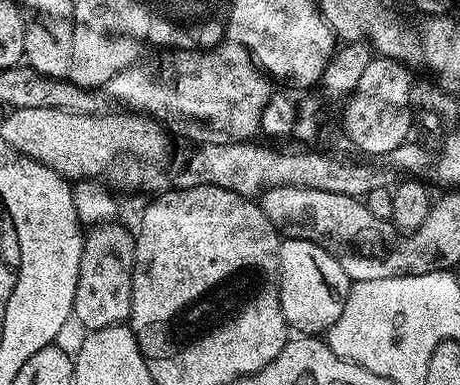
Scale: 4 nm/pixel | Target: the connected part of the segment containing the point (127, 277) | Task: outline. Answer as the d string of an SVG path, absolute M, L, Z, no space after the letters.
M103 225L85 232L82 240L82 256L80 257L80 273L76 281L76 297L74 298L73 318L78 319L87 332L100 331L109 327L125 324L132 309L132 273L134 272L134 241L130 235L118 225Z

